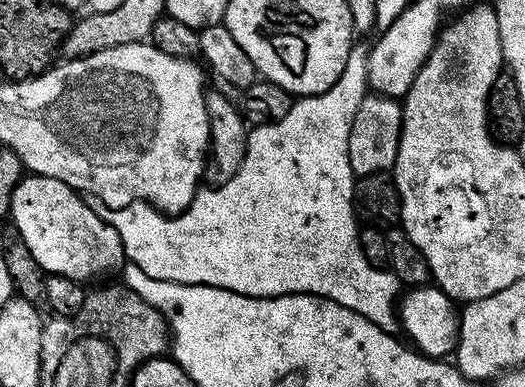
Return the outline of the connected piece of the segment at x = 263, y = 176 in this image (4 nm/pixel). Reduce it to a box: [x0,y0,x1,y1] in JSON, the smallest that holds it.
[88,47,403,330]

